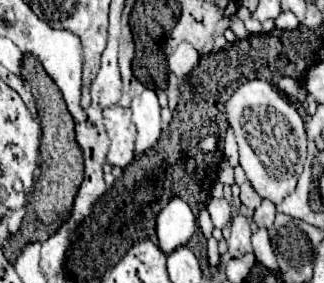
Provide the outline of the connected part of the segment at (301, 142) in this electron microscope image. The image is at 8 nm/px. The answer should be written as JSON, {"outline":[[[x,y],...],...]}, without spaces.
{"outline":[[[256,78],[232,94],[226,102],[226,114],[240,148],[240,166],[244,168],[252,188],[262,198],[280,204],[294,192],[308,156],[308,136],[298,108],[286,94],[280,94],[272,82]]]}

